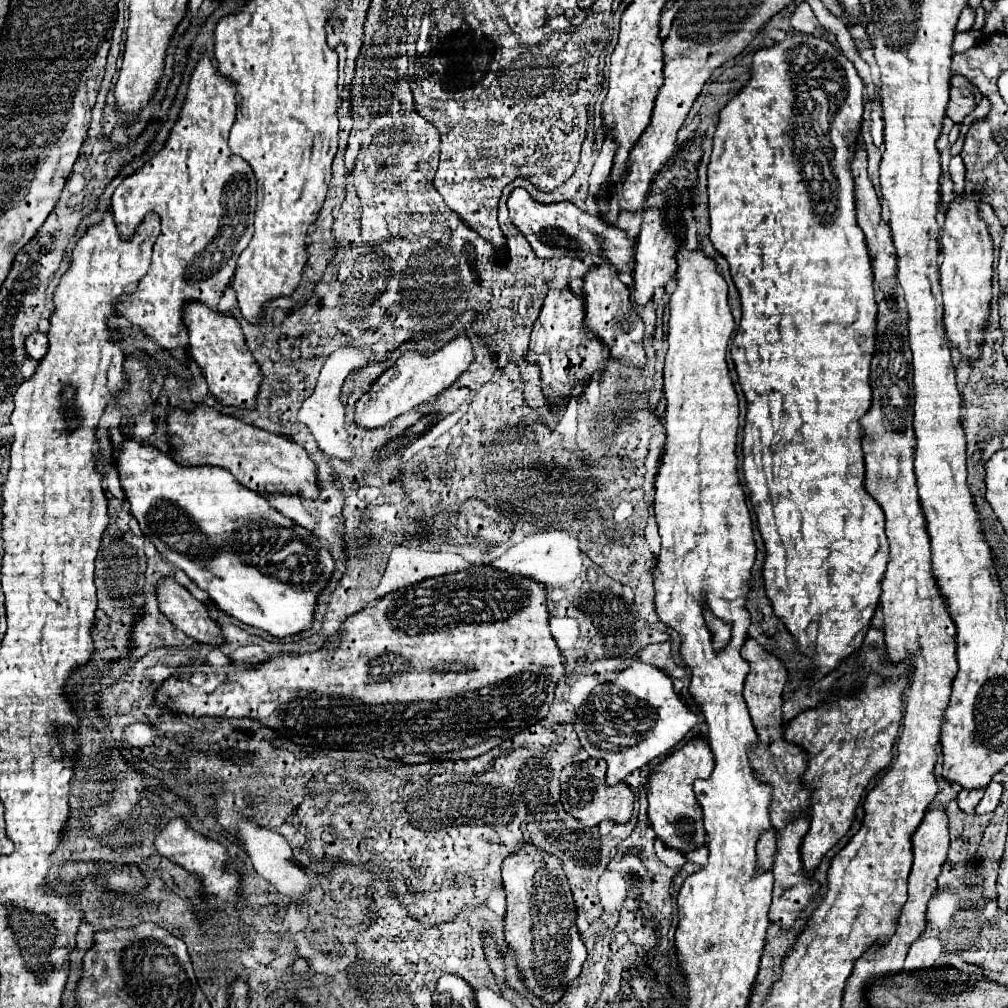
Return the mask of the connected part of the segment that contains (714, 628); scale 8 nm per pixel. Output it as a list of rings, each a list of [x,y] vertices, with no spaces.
[[[703,604],[703,614],[705,614],[707,628],[709,628],[711,636],[713,636],[713,648],[719,652],[719,650],[723,650],[723,648],[729,644],[729,640],[731,640],[731,624],[715,618],[705,604]]]

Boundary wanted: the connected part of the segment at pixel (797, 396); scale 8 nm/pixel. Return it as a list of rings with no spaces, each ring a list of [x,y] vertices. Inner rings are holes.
[[[803,32],[789,34],[789,40],[783,40],[773,48],[763,48],[755,52],[751,80],[721,110],[719,128],[713,140],[713,154],[707,170],[707,178],[709,178],[707,192],[709,192],[709,214],[711,214],[709,238],[713,242],[713,248],[729,262],[731,278],[739,290],[741,310],[743,310],[739,332],[733,338],[731,358],[735,362],[739,384],[747,398],[747,424],[743,434],[743,472],[751,494],[751,504],[759,520],[759,532],[765,542],[765,554],[767,554],[763,564],[765,594],[771,600],[775,616],[793,634],[799,652],[809,652],[812,657],[816,655],[811,668],[815,672],[811,677],[812,683],[823,678],[825,674],[833,672],[845,658],[855,654],[863,644],[863,638],[871,626],[873,612],[877,608],[877,604],[871,604],[869,586],[883,578],[885,564],[889,558],[883,512],[863,488],[865,476],[863,476],[863,450],[861,450],[861,424],[859,424],[861,416],[871,408],[871,400],[873,400],[869,376],[871,376],[871,358],[875,354],[875,332],[877,332],[875,330],[877,302],[873,290],[871,258],[867,254],[863,232],[855,220],[855,208],[853,208],[855,186],[853,186],[853,176],[849,172],[853,138],[859,132],[857,128],[861,128],[861,120],[863,120],[863,106],[865,106],[863,90],[865,86],[855,66],[845,56],[841,56],[833,44]],[[811,622],[817,622],[817,630],[810,630]]]

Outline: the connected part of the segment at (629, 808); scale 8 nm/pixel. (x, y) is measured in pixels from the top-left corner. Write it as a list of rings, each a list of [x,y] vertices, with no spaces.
[[[589,758],[587,762],[575,762],[561,770],[559,782],[561,782],[561,804],[563,808],[583,822],[585,826],[597,826],[603,820],[611,820],[615,824],[625,824],[631,818],[633,812],[633,792],[625,782],[619,782],[615,786],[605,784],[605,770],[607,764],[599,758]]]

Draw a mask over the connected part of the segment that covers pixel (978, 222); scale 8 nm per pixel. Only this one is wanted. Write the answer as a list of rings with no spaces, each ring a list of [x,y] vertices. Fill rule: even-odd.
[[[961,194],[949,206],[941,230],[941,288],[945,302],[945,332],[961,358],[973,364],[981,358],[981,344],[985,342],[985,328],[991,314],[991,278],[993,278],[993,244],[985,222],[977,214],[979,196]]]

